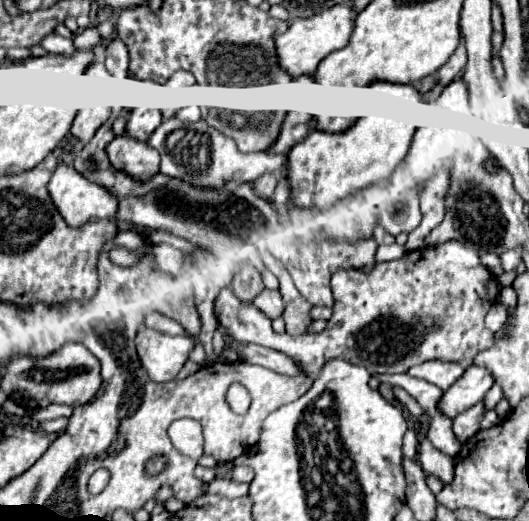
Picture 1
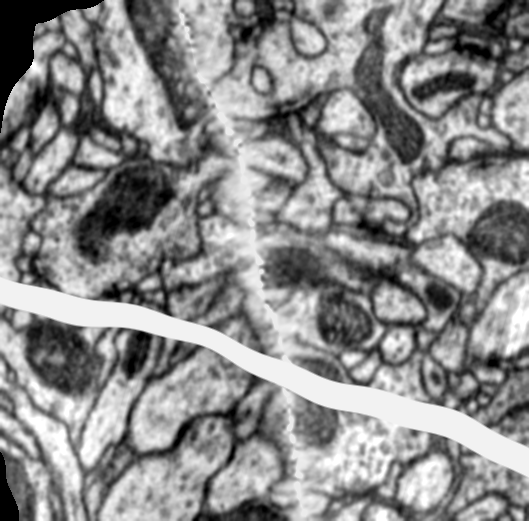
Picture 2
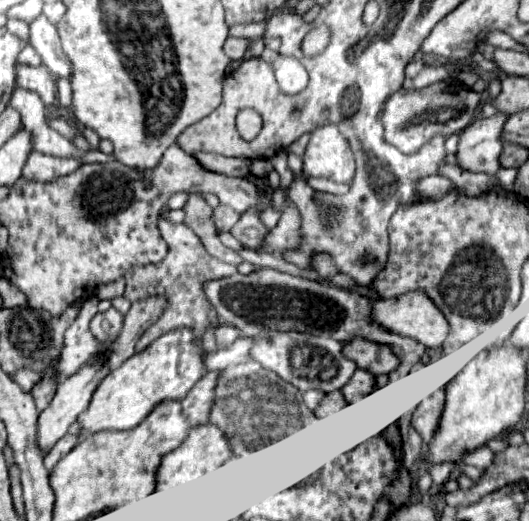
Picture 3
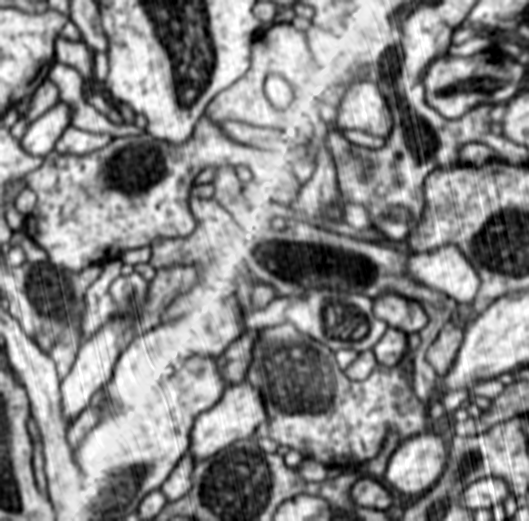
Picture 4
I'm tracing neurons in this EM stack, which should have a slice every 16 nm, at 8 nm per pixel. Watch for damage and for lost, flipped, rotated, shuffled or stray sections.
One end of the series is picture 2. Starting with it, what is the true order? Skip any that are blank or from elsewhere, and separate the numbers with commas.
2, 1, 4, 3

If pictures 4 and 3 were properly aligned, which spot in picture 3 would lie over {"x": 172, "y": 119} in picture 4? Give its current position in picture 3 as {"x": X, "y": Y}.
{"x": 140, "y": 147}

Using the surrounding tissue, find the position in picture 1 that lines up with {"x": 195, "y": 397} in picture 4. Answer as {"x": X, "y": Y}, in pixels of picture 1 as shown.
{"x": 346, "y": 63}

